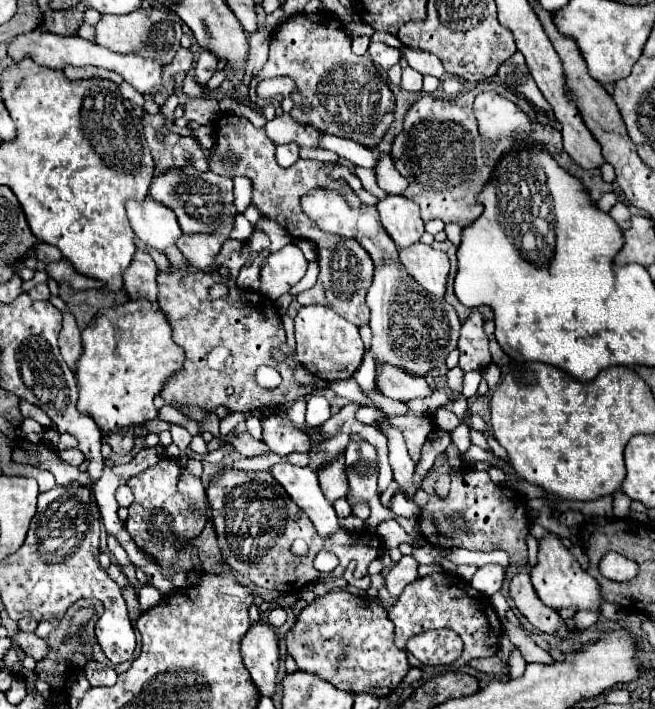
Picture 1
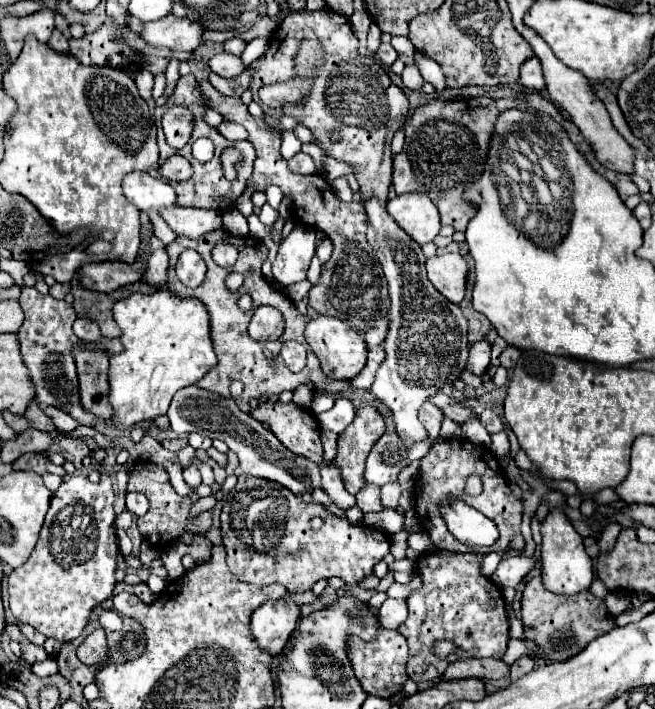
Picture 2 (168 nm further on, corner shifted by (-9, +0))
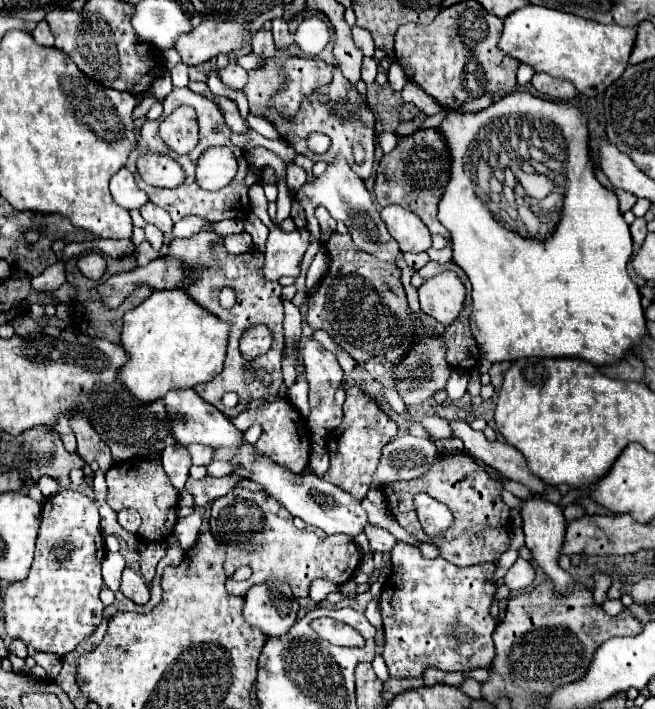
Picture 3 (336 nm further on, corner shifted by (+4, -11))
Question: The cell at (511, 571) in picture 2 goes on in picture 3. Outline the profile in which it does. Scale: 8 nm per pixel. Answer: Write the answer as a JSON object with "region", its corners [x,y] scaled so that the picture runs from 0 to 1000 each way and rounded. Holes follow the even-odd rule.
{"region":[[[791,788],[779,803],[776,808],[769,811],[769,825],[779,831],[779,834],[791,834],[791,831],[800,831],[812,822],[815,817],[815,803],[806,791],[800,788]]]}

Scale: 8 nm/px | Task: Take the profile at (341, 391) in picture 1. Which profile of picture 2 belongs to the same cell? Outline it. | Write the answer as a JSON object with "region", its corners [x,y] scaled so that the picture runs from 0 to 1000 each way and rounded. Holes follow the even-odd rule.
{"region":[[[579,279],[551,282],[560,302],[560,341],[576,355],[594,398],[597,437],[594,471],[588,477],[588,511],[582,513],[563,553],[588,567],[603,590],[606,612],[646,621],[649,604],[637,592],[637,578],[682,539],[695,539],[713,513],[713,451],[698,429],[679,423],[652,395],[643,347],[594,305]]]}

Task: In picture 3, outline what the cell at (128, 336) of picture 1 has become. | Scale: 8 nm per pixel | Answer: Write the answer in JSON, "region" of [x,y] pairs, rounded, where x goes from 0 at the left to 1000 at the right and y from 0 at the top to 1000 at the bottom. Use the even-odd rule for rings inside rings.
{"region":[[[278,408],[235,410],[229,422],[189,444],[186,489],[195,501],[195,509],[183,518],[180,537],[214,568],[232,568],[238,563],[247,563],[260,549],[275,551],[311,537],[324,537],[327,529],[339,523],[339,512],[345,504],[345,472],[348,458],[339,456],[333,447],[321,444],[305,430],[299,430]]]}

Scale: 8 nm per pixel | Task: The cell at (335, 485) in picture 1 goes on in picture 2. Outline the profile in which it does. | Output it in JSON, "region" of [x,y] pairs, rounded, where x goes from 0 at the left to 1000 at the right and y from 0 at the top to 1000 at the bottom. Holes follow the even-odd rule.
{"region":[[[554,570],[545,578],[542,592],[518,612],[518,635],[511,654],[521,660],[521,671],[533,697],[545,697],[557,685],[557,649],[573,623],[588,612],[588,592],[566,570]]]}

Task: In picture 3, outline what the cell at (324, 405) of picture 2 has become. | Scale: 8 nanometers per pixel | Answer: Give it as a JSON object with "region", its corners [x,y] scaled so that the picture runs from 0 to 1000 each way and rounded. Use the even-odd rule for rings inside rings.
{"region":[[[458,532],[443,549],[440,549],[440,566],[455,577],[461,588],[473,585],[473,571],[470,571],[470,540],[464,532]]]}

